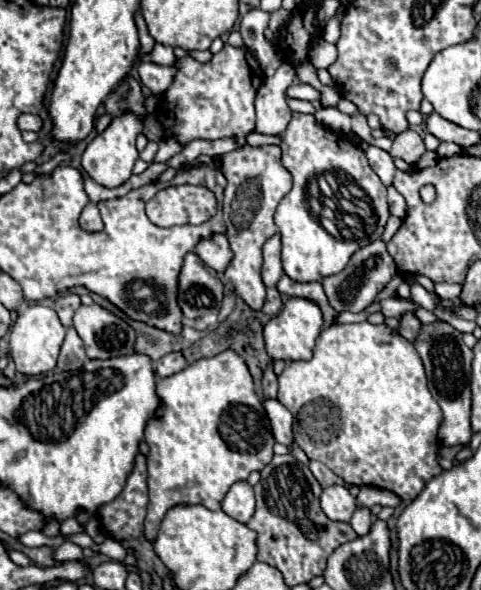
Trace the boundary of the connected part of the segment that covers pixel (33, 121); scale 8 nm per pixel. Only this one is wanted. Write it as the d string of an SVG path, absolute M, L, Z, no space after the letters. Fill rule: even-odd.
M23 114L23 116L19 116L17 124L19 124L19 128L21 128L21 130L39 132L39 130L41 130L41 126L43 126L43 120L41 120L37 114Z

